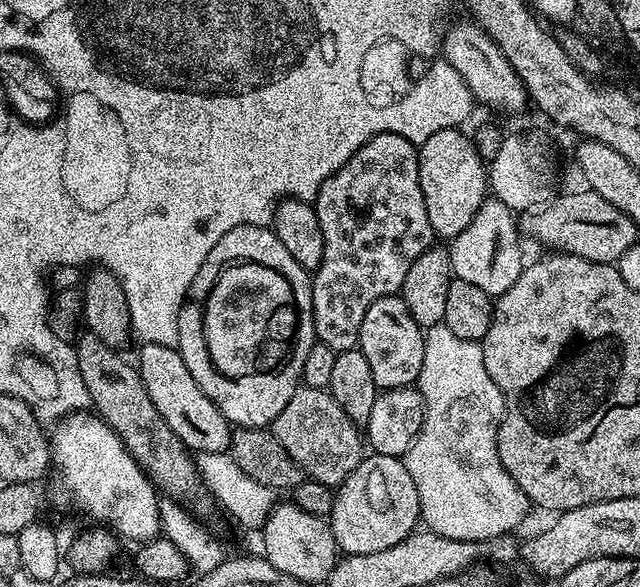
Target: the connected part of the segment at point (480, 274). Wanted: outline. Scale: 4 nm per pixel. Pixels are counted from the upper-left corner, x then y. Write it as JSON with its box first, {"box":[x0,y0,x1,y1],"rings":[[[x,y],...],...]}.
{"box":[448,198,526,298],"rings":[[[486,198],[467,230],[459,234],[448,245],[449,261],[456,279],[471,282],[471,286],[479,286],[488,296],[494,298],[511,290],[515,278],[519,278],[521,269],[525,267],[526,257],[521,257],[521,236],[517,233],[518,217],[515,212],[496,198]]]}

